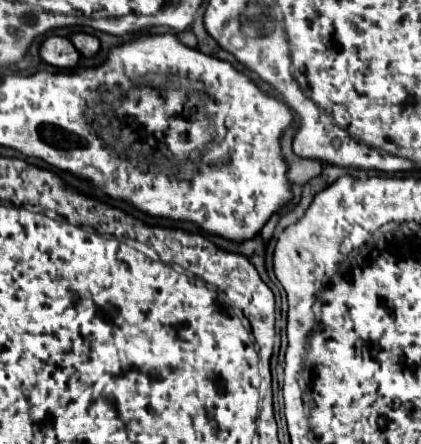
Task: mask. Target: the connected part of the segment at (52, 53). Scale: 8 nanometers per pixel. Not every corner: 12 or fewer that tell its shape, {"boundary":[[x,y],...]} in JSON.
{"boundary":[[48,37],[40,57],[58,69],[74,69],[80,53],[68,37]]}

